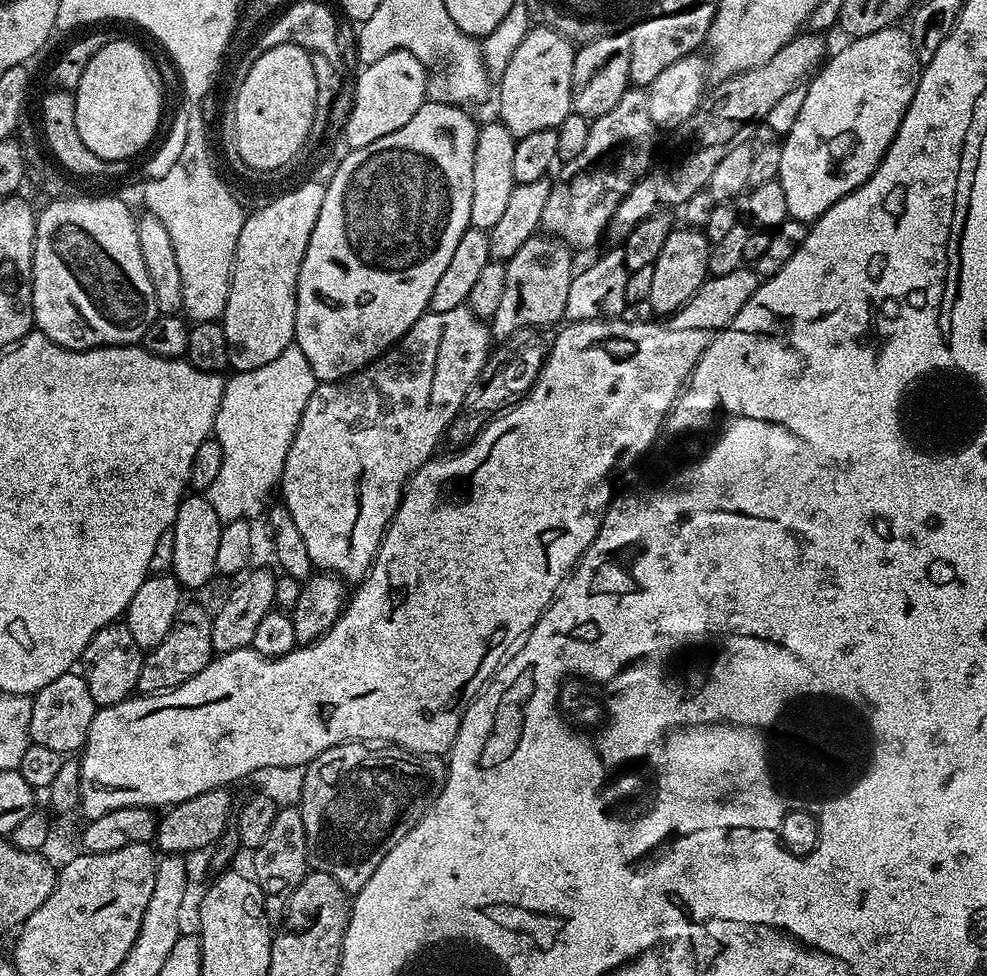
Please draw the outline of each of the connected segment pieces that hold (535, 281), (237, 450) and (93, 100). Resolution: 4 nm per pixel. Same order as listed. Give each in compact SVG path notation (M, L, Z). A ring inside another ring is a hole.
M537 234L504 264L506 290L502 290L498 310L490 318L493 337L512 336L523 328L543 329L543 324L559 325L565 319L566 294L574 275L572 256L567 244L554 238ZM559 320L561 320L559 322Z
M295 344L282 350L277 358L266 366L258 366L258 370L236 372L232 377L227 377L214 429L214 439L219 442L222 450L222 464L218 466L212 485L206 490L207 498L220 515L221 521L253 518L252 516L258 515L260 511L265 511L264 499L267 498L268 491L271 488L273 491L280 483L286 454L300 425L302 410L306 410L306 402L310 402L310 394L314 394L317 383L309 360Z
M109 39L100 47L98 54L90 58L82 74L82 82L74 89L76 97L76 125L82 142L98 154L103 160L131 161L152 139L160 128L160 107L164 104L165 93L162 91L160 77L152 63L152 57L143 52L132 40Z

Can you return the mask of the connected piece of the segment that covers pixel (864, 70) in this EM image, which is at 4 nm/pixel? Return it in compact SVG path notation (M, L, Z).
M900 26L883 28L874 34L866 34L865 36L857 36L847 41L845 48L840 48L836 53L829 55L825 59L822 67L807 81L806 87L808 93L806 99L802 102L802 110L798 110L798 118L794 118L794 126L788 131L787 136L783 137L780 149L782 150L782 162L780 163L779 182L782 186L783 193L786 194L786 210L789 217L793 220L803 220L811 222L819 218L822 214L826 214L826 210L830 210L830 206L834 206L834 202L838 202L842 198L846 198L846 194L850 194L858 186L865 184L874 174L874 170L882 162L882 158L886 154L886 150L892 144L892 140L896 137L898 126L902 122L902 118L906 114L906 110L910 106L910 102L914 98L914 94L918 90L918 82L920 81L920 73L922 71L922 62L914 54L914 46L912 45L912 37L907 31L904 32Z

